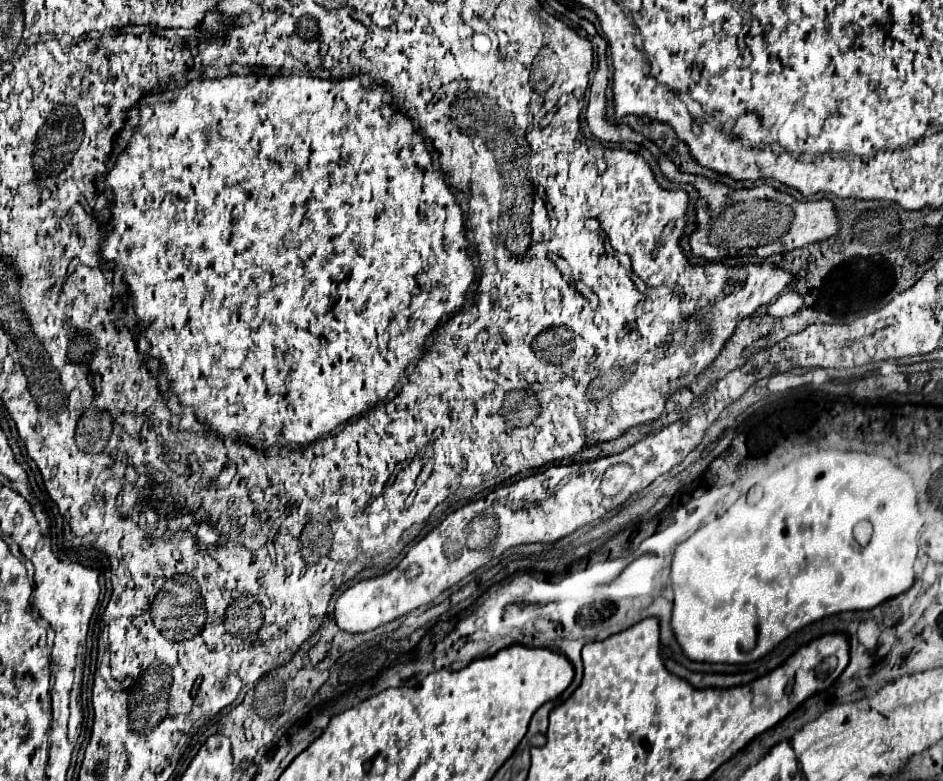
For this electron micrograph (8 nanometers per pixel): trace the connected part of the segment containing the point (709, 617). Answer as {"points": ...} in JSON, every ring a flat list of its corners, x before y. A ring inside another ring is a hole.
{"points":[[820,450,814,454,806,454,786,464,784,468,776,470,766,480,762,480,756,486,756,490,742,494,720,518,702,526,696,534,692,534,686,542,678,546,674,560,672,560,672,574,670,574,670,582,674,590,672,630,676,634,676,640,682,646,682,652,690,660,746,664,746,662,760,660,762,656,772,652,782,640,786,640,790,634,794,634,796,630,820,618,826,618,838,612,846,612,846,610,872,610,878,604,882,604,884,600,900,596,914,584,916,574,912,572,912,566,918,554,918,538,922,534,922,528,924,528,924,516,920,514,920,508,918,508,918,494,916,494,912,476,906,470,902,470,900,466,892,464,888,458,866,454,866,452,838,452,838,450],[862,520,870,520,874,526,874,534,868,546,858,546,858,542,852,536,852,528]]}

